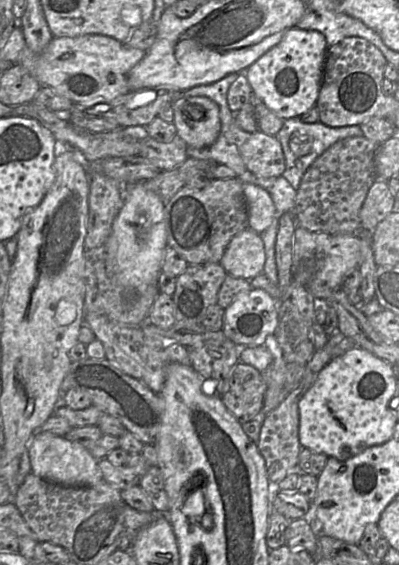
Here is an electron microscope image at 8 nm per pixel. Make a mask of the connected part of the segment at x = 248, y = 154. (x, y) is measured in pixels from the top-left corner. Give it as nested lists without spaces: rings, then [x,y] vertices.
[[[234,113],[233,121],[230,125],[230,132],[232,135],[232,143],[237,146],[249,171],[263,178],[278,177],[283,174],[286,168],[286,162],[281,143],[276,135],[268,135],[261,130],[253,133],[244,131],[235,122]]]

